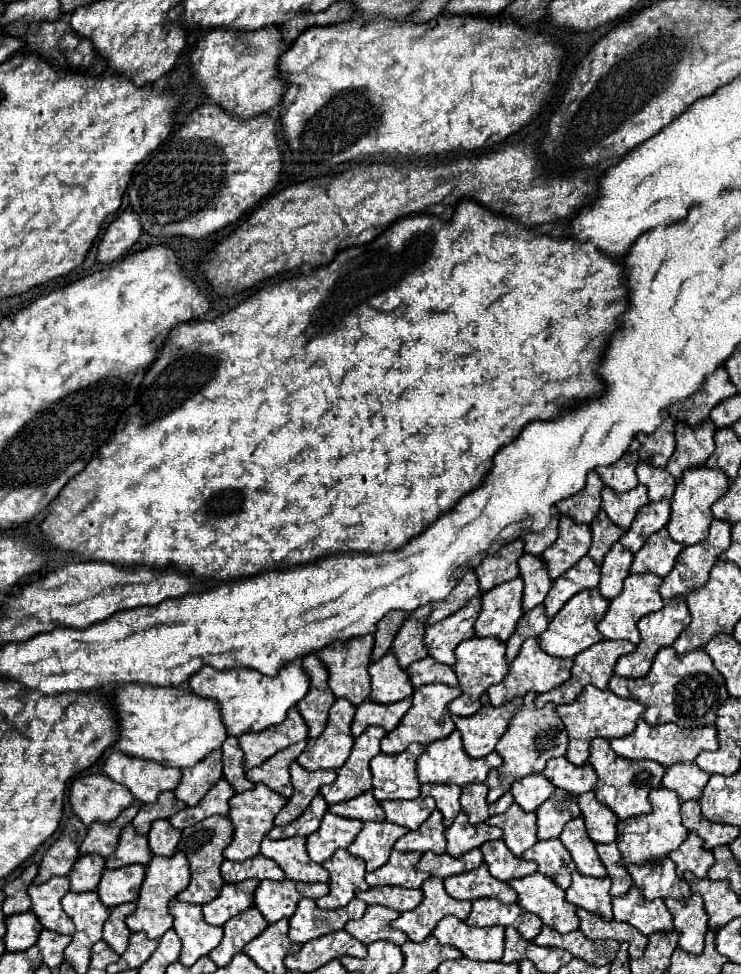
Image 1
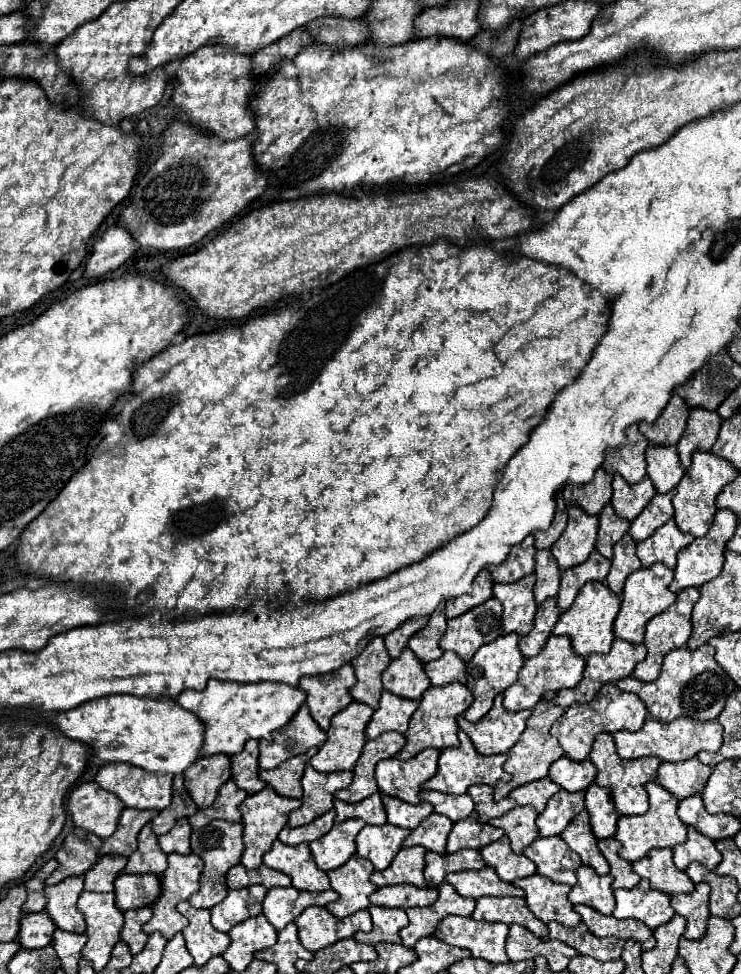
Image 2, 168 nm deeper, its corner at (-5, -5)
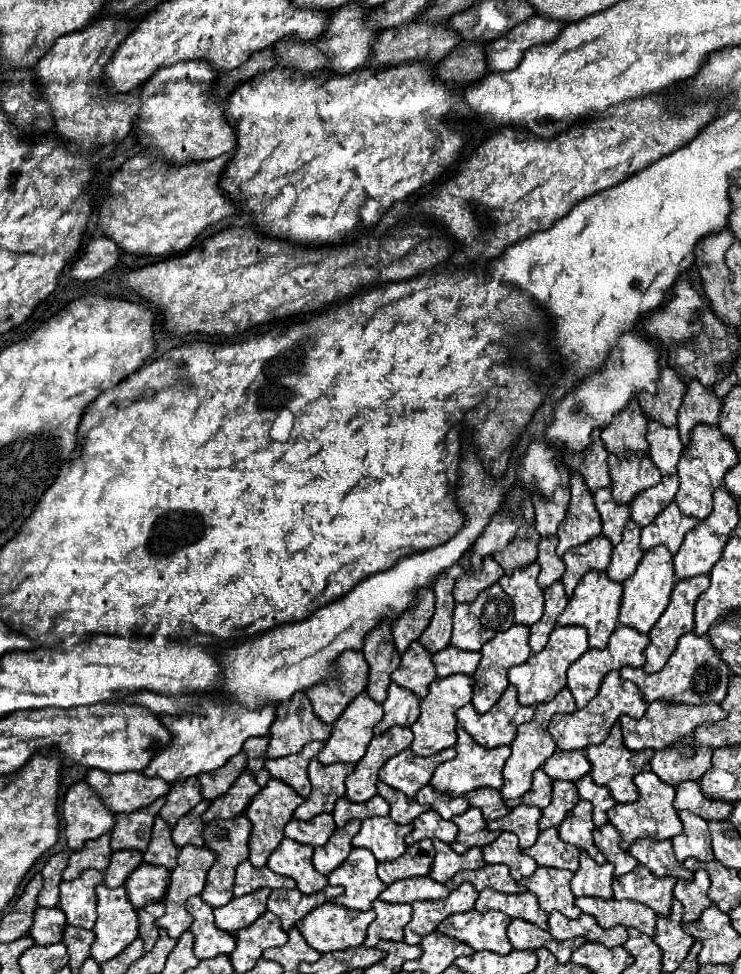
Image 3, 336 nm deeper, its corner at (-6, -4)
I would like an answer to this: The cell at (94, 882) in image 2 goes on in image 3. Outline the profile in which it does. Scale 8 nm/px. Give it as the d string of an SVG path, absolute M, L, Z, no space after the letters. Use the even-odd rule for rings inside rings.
M114 851L110 857L110 865L102 871L104 885L120 887L126 877L142 863L142 851Z

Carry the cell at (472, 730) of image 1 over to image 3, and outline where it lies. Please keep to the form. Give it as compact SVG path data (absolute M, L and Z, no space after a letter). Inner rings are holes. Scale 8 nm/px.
M510 685L488 713L480 715L472 705L464 705L456 711L456 717L478 745L494 749L514 741L518 725L534 717L534 707L520 707L516 689Z

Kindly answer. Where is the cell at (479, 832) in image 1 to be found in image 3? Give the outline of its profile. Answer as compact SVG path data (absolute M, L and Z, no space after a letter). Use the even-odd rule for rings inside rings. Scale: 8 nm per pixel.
M470 807L466 813L456 815L452 821L458 825L458 835L456 835L456 841L452 843L452 849L456 853L464 853L474 845L484 847L500 835L500 831L490 831L486 827L486 821L482 819L482 811L476 807L474 809Z

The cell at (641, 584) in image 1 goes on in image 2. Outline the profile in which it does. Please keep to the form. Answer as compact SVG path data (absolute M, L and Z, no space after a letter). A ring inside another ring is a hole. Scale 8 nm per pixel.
M653 564L651 568L639 568L635 570L623 588L623 596L621 596L621 610L615 618L615 636L621 640L627 640L631 644L641 644L643 636L645 636L645 626L647 622L661 614L663 610L667 610L673 602L675 602L675 594L669 590L669 582L673 580L673 570L667 568L665 564Z

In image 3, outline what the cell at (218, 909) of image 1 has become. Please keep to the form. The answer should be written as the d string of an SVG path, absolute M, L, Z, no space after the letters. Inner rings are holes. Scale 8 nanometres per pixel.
M258 889L244 897L234 897L228 905L214 909L216 927L234 935L236 931L252 925L264 911L270 889Z

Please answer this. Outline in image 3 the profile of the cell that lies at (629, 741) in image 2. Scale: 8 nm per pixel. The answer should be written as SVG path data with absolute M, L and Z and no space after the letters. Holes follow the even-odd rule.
M652 703L652 705L648 705L642 719L634 721L634 719L622 715L620 723L622 723L622 733L624 733L624 745L630 751L642 751L642 749L660 751L660 749L672 747L680 741L692 739L694 731L700 725L716 723L720 719L724 719L724 711L716 703L706 703L706 705L700 705L700 707L684 707L684 705L674 705L674 703Z

